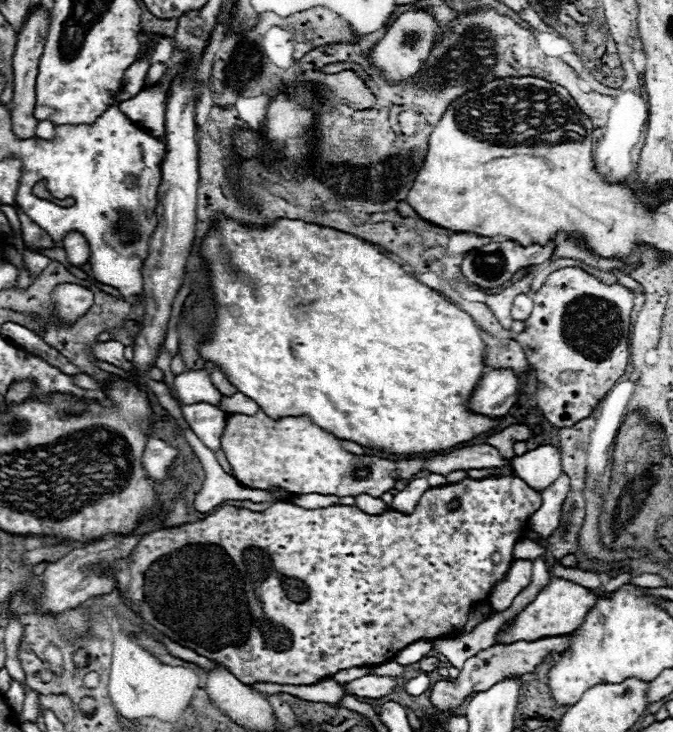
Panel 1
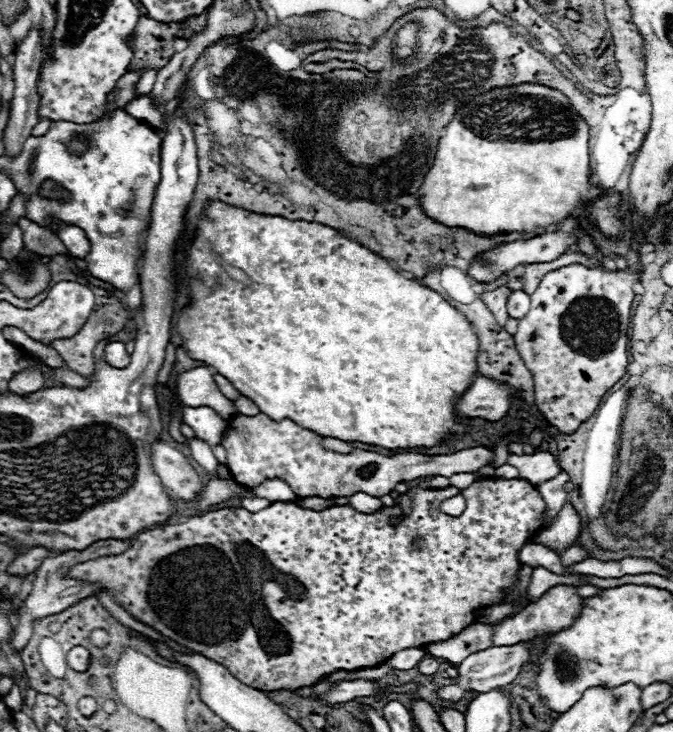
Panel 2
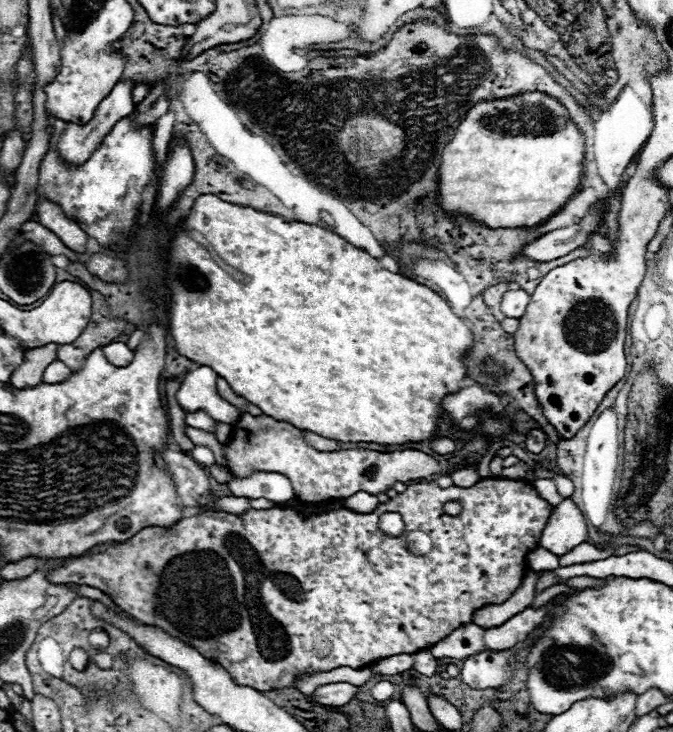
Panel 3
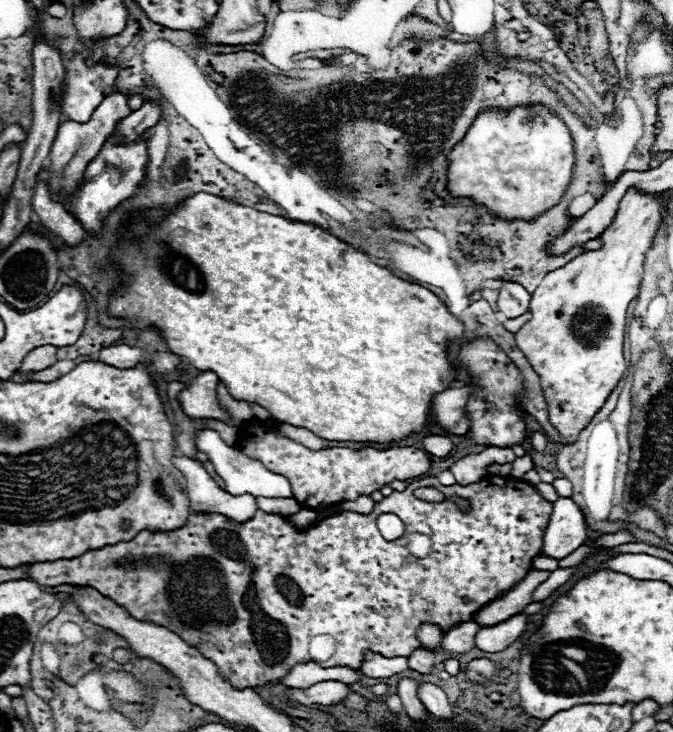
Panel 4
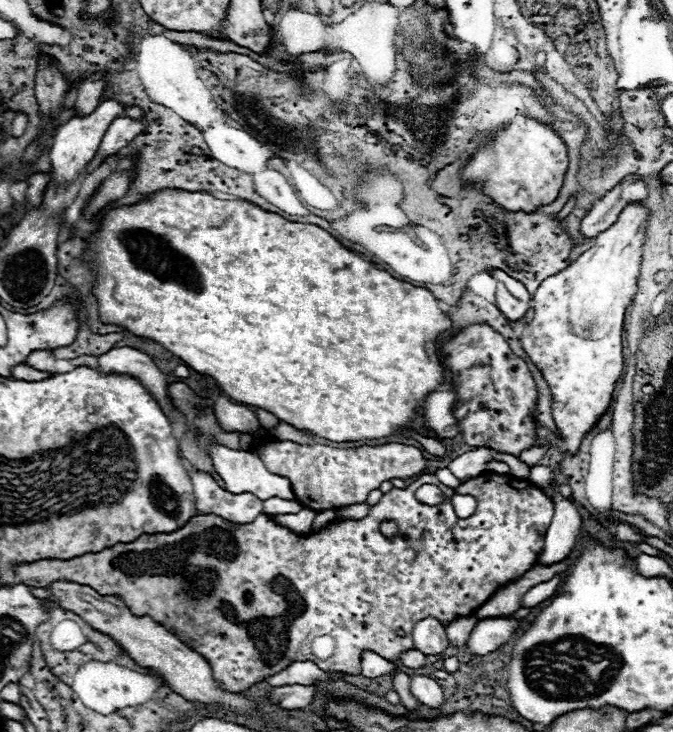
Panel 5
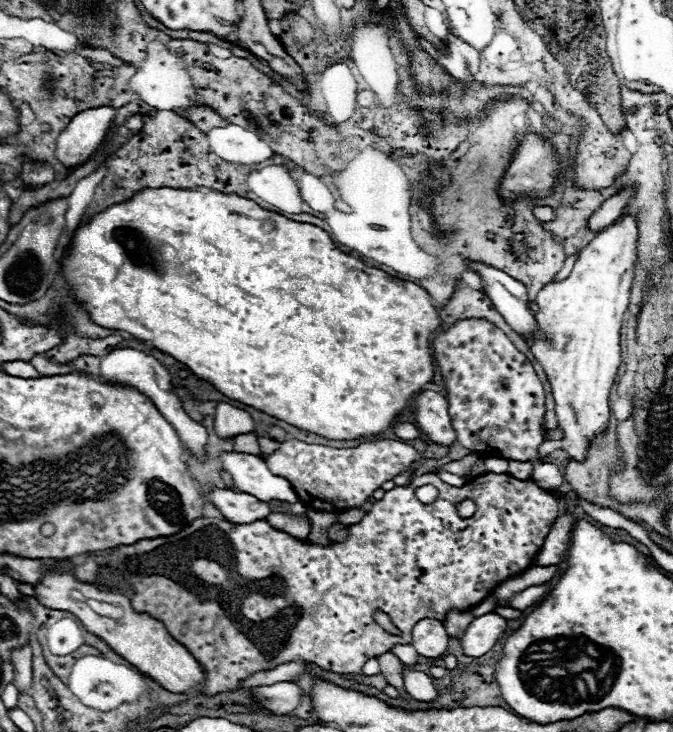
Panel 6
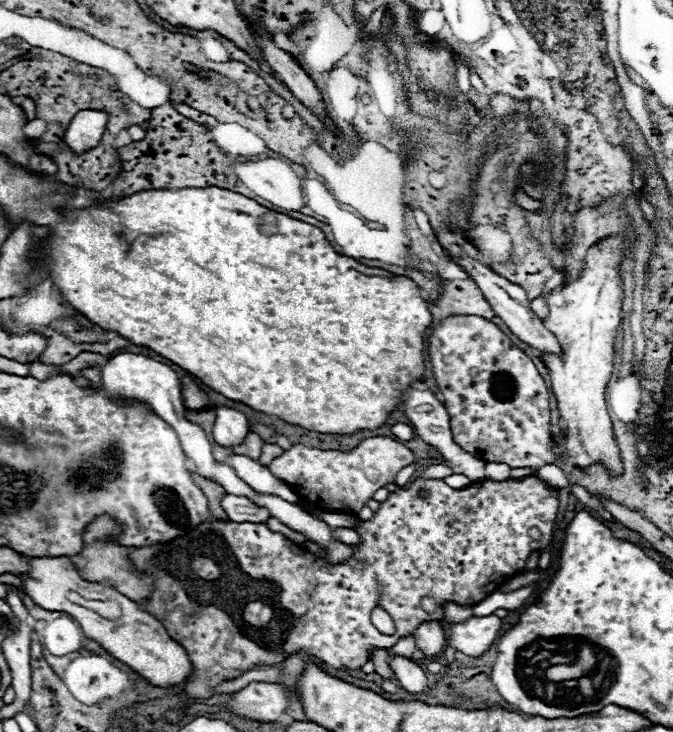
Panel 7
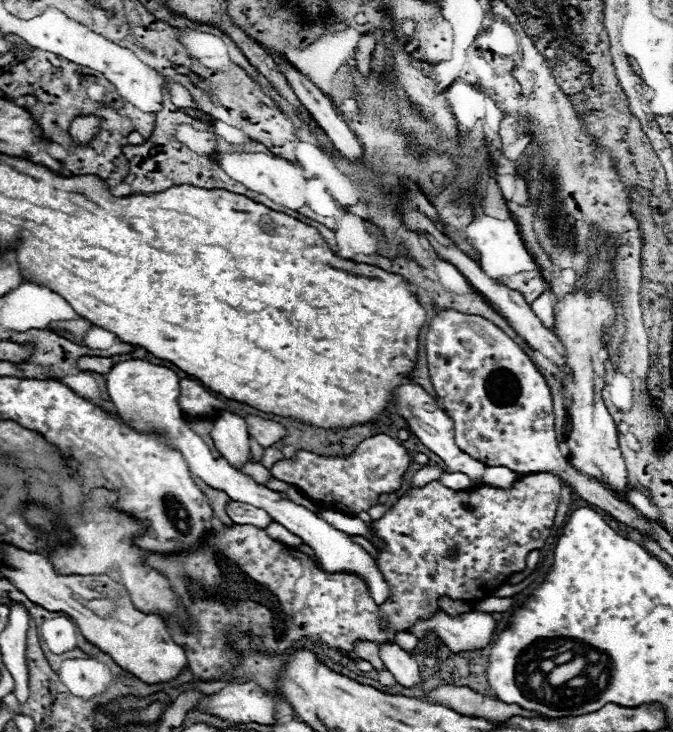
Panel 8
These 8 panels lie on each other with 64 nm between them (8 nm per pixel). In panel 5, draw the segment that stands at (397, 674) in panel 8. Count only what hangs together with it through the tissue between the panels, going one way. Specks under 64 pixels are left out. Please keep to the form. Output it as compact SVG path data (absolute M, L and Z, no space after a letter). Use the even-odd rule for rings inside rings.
M412 676L410 678L410 692L416 700L420 700L426 706L438 708L444 702L444 692L436 684L436 680L428 676Z

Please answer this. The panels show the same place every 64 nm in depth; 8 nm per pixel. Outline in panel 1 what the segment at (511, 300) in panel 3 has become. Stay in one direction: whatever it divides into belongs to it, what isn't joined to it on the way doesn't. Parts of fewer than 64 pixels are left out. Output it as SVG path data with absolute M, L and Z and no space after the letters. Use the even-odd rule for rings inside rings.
M518 294L512 302L512 310L510 310L512 318L514 320L524 320L524 318L528 318L530 312L532 312L532 298L526 296L526 294Z

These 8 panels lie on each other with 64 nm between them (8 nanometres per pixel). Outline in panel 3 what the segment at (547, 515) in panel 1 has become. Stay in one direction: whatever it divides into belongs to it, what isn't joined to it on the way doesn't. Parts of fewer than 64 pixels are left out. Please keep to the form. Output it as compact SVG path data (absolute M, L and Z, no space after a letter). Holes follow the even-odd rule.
M536 480L532 486L536 488L536 492L538 492L550 506L556 506L556 504L560 504L560 502L564 500L564 498L558 494L558 490L556 490L554 480Z

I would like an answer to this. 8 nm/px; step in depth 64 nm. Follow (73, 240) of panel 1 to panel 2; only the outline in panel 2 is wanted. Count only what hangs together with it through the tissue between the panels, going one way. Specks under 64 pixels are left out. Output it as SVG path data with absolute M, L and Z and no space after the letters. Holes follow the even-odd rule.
M60 226L56 234L72 256L84 258L90 252L90 242L88 242L82 228L78 228L78 226Z

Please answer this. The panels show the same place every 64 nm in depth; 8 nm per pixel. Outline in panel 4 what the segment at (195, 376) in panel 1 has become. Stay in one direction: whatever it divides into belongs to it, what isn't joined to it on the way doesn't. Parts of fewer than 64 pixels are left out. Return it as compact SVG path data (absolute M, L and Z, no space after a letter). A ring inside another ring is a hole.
M200 372L200 376L194 378L194 382L180 392L180 402L186 414L190 416L202 416L202 418L216 418L216 420L228 420L226 412L218 408L216 402L216 388L218 378L212 372Z

